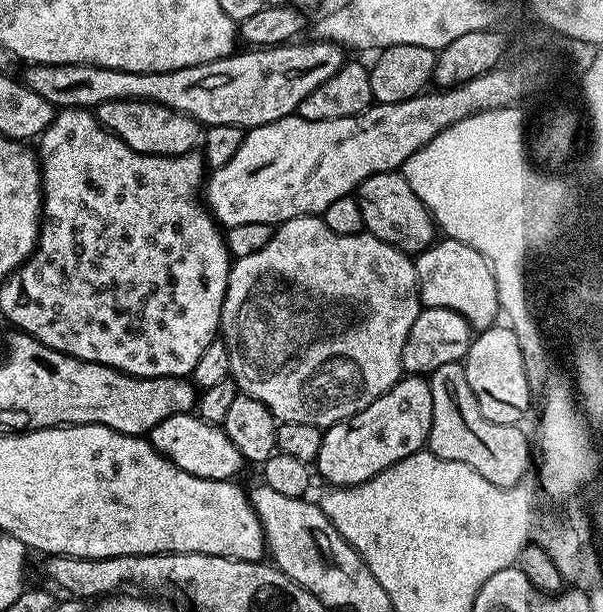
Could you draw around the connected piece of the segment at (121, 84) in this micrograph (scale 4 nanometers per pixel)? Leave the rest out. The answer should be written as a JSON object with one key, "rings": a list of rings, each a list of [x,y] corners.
{"rings":[[[324,40],[248,48],[224,59],[162,72],[130,72],[95,64],[27,65],[22,81],[56,108],[96,108],[114,100],[150,100],[193,117],[204,126],[236,125],[246,130],[293,115],[300,104],[346,63],[345,49]]]}

